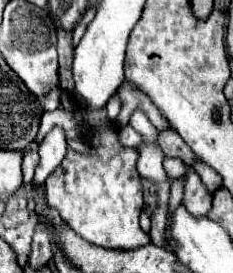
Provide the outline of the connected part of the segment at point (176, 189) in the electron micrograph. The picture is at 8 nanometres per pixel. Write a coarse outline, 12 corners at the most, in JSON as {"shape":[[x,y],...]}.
{"shape":[[179,177],[171,183],[169,197],[169,213],[181,203],[183,199],[183,181]]}

